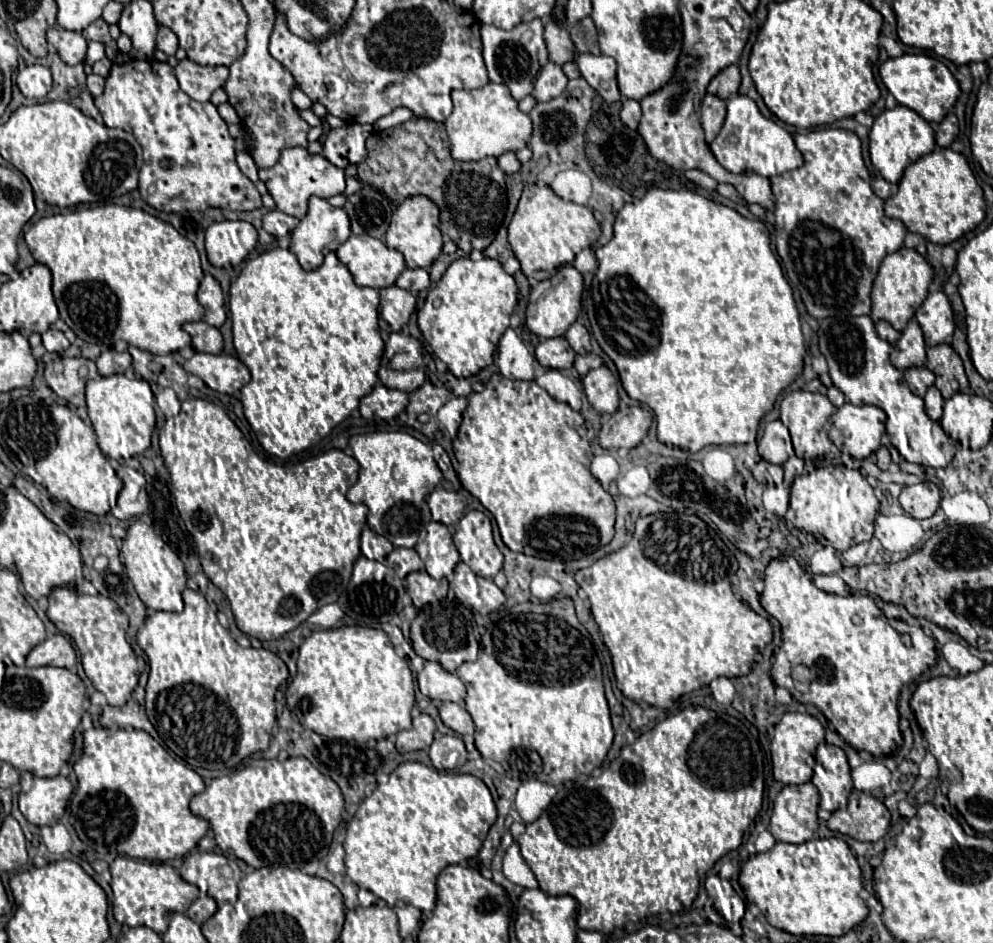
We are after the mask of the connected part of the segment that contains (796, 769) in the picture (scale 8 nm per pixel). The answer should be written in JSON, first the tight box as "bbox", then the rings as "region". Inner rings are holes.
{"bbox":[770,712,824,784],"region":[[[800,712],[784,714],[782,720],[776,724],[776,734],[774,734],[772,744],[770,744],[774,778],[782,784],[804,784],[804,782],[808,782],[812,778],[816,763],[815,752],[822,740],[824,740],[824,728],[814,716],[800,714]]]}

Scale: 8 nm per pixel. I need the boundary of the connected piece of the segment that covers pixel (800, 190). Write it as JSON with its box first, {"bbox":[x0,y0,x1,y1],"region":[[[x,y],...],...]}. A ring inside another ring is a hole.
{"bbox":[770,128,906,318],"region":[[[840,128],[812,130],[794,136],[796,148],[804,156],[804,164],[796,170],[770,178],[776,216],[776,250],[782,258],[790,282],[800,290],[806,310],[814,318],[828,316],[862,316],[870,314],[870,290],[878,266],[886,254],[894,254],[904,246],[906,226],[884,214],[884,200],[870,188],[870,172],[862,158],[862,144],[854,132]]]}

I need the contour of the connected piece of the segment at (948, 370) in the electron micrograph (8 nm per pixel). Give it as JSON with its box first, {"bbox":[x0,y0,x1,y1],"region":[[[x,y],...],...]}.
{"bbox":[926,344,970,392],"region":[[[938,344],[934,348],[928,348],[926,368],[930,372],[934,372],[938,378],[944,376],[946,380],[958,380],[960,382],[960,392],[970,390],[966,374],[964,374],[962,360],[950,344]]]}

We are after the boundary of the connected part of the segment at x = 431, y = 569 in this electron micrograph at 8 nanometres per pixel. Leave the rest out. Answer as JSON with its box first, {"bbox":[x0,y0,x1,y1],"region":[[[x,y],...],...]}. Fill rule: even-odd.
{"bbox":[415,522,460,580],"region":[[[430,522],[420,530],[415,550],[424,561],[426,572],[436,580],[450,576],[460,562],[452,534],[440,522]]]}

